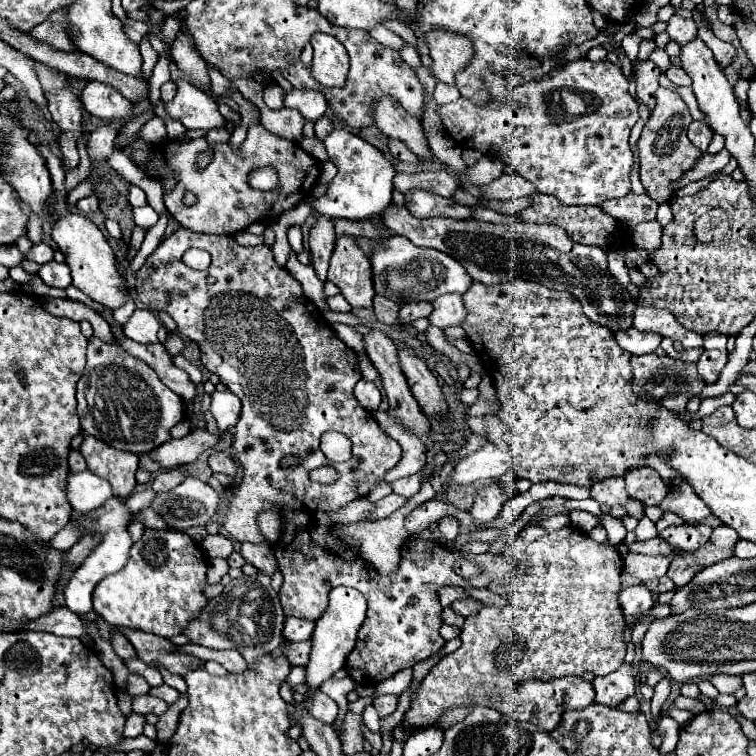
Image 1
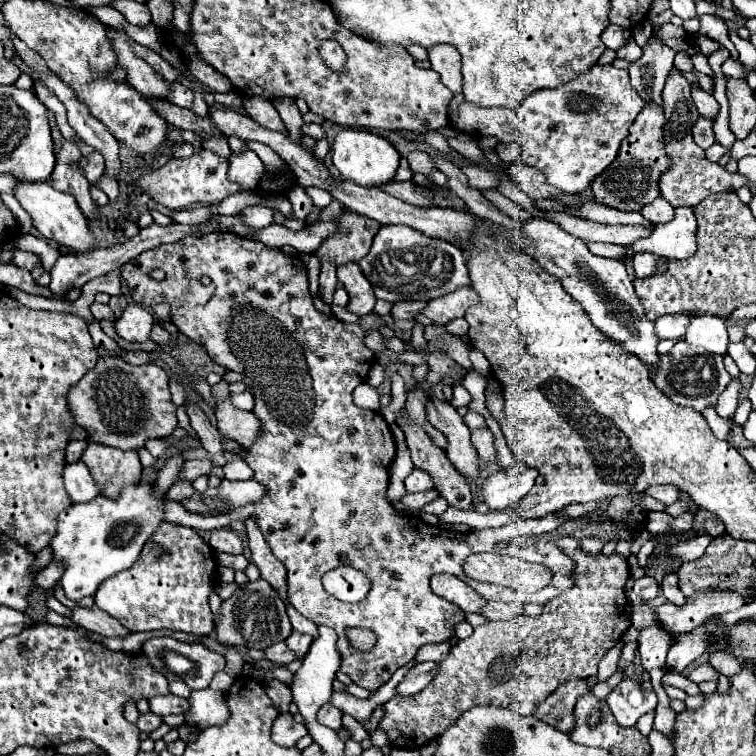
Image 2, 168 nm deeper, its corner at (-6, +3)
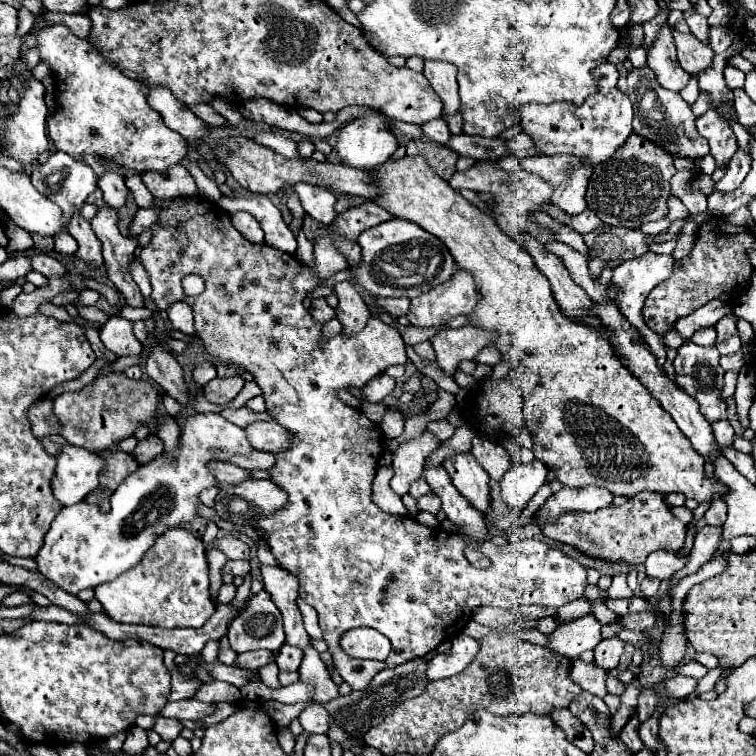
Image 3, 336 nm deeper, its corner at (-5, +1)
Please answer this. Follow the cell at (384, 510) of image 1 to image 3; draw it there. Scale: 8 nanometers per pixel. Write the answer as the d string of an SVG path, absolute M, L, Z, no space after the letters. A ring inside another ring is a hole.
M426 494L426 496L420 496L418 500L416 500L416 508L422 512L422 510L426 510L426 512L432 512L432 514L436 514L438 510L440 510L440 500L438 500L438 496L436 494Z

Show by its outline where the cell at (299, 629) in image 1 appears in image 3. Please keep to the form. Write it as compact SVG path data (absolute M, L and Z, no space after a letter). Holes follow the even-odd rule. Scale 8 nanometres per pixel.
M284 644L276 656L276 664L280 670L298 670L300 662L302 662L302 648L292 644Z

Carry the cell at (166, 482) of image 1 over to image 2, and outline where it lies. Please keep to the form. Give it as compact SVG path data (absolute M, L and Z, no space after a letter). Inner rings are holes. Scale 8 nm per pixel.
M189 460L189 462L183 464L183 470L181 470L179 480L189 480L189 482L193 482L197 476L209 474L213 468L215 468L213 460Z

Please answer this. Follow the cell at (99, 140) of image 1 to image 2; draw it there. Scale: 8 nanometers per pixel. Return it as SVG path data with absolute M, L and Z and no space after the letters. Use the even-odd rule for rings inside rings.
M93 152L91 156L83 158L83 172L87 172L87 180L91 180L91 184L95 184L105 170L105 160L99 152Z

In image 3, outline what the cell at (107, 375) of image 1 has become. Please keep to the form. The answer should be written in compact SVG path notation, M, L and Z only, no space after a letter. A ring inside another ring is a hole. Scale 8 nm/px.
M124 372L96 376L94 382L78 392L64 392L54 400L54 412L62 424L62 436L72 444L92 452L116 446L120 440L134 436L138 426L158 424L160 392L150 380L132 380Z

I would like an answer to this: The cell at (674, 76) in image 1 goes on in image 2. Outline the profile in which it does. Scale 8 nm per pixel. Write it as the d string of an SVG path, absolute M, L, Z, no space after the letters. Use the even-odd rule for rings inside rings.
M693 86L693 88L691 88L691 94L693 94L693 102L695 102L697 110L699 110L699 116L715 122L715 118L717 118L717 114L719 114L719 104L717 104L717 100L715 100L711 94L707 94L705 90L701 90L699 86Z

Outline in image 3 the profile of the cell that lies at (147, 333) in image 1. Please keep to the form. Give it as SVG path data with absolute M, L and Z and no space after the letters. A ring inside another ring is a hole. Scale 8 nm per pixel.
M112 316L102 328L100 328L100 340L102 344L114 352L116 356L130 356L130 354L140 354L142 344L134 336L132 322L122 318L122 316Z

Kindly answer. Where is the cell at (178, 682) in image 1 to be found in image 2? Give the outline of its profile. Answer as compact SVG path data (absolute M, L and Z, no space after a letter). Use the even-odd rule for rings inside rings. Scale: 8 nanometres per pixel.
M211 688L193 690L189 696L189 704L191 708L185 714L185 720L189 726L195 726L199 730L219 726L229 718L229 708L225 704L223 692L215 692Z

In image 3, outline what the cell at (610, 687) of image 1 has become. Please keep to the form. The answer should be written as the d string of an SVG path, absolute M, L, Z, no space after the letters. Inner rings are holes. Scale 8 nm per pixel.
M634 712L632 716L630 716L630 720L626 722L626 726L622 728L622 732L620 732L620 738L622 738L622 742L626 742L626 746L632 750L632 752L638 752L638 750L642 750L642 740L638 738L638 726L640 726L640 720L638 720L638 714Z

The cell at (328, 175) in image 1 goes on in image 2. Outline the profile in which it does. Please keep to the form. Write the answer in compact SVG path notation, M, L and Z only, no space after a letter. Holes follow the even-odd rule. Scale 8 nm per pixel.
M305 188L305 192L307 192L307 196L311 198L311 202L313 202L317 208L325 208L325 206L333 200L331 194L325 192L325 190L321 190L321 188Z

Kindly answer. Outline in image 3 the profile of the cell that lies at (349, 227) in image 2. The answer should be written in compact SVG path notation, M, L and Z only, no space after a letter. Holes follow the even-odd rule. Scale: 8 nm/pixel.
M204 196L158 200L156 208L162 208L162 212L156 222L154 236L140 252L140 262L150 274L152 282L150 300L156 304L158 312L168 310L174 302L190 304L194 312L196 336L202 340L208 354L250 372L256 384L262 388L268 408L266 412L292 436L290 446L276 454L276 462L268 470L270 480L288 494L288 502L270 516L256 520L254 528L261 524L274 558L282 568L298 578L300 596L318 612L334 668L344 682L348 682L354 690L366 690L370 680L380 670L394 668L412 658L424 656L450 636L458 636L470 622L472 610L476 606L514 608L538 604L544 608L560 608L582 596L582 590L588 584L586 570L578 560L564 554L560 548L552 548L546 542L534 538L508 542L506 546L496 546L490 540L484 540L478 544L478 550L492 560L492 566L488 570L476 570L470 566L470 562L466 562L464 550L468 546L468 538L464 534L450 534L442 528L434 530L422 526L414 518L408 518L406 530L400 516L386 514L372 502L372 480L378 470L378 460L386 452L386 438L382 428L368 420L362 410L346 406L338 398L338 390L362 388L372 376L382 374L388 366L406 364L408 356L404 352L402 336L396 328L384 324L380 318L370 318L364 330L360 330L356 336L340 332L324 340L324 324L316 322L310 310L304 308L304 298L332 274L348 268L348 260L334 242L334 236L356 242L364 230L394 218L390 212L370 200L370 206L356 206L338 214L328 226L324 226L322 236L314 244L314 266L304 266L292 254L280 252L268 244L248 242L232 226L230 214L220 210L214 200ZM186 274L200 274L204 278L206 290L200 296L184 294L180 282ZM358 626L376 628L392 642L392 652L384 662L356 660L340 648L340 636L346 630Z

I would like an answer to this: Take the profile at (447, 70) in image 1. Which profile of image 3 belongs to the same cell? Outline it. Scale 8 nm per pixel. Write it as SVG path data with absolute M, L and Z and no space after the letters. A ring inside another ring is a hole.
M424 60L424 76L444 102L444 116L460 108L460 94L456 82L456 66L442 60Z

